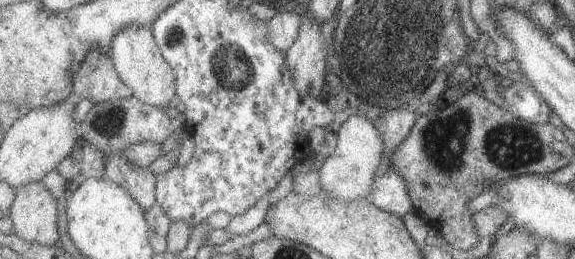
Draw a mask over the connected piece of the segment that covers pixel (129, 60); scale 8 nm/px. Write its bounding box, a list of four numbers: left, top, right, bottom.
[111,26,177,108]

